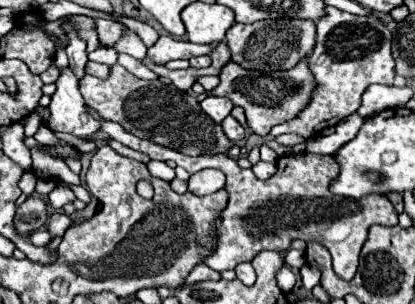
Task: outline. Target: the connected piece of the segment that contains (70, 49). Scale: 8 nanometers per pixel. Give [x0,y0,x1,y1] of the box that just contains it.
[65,28,87,80]

